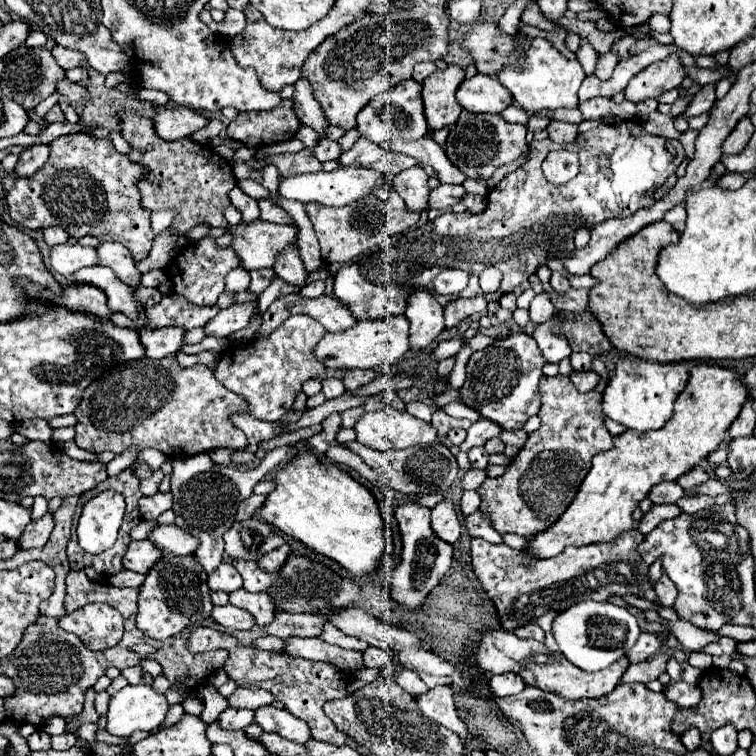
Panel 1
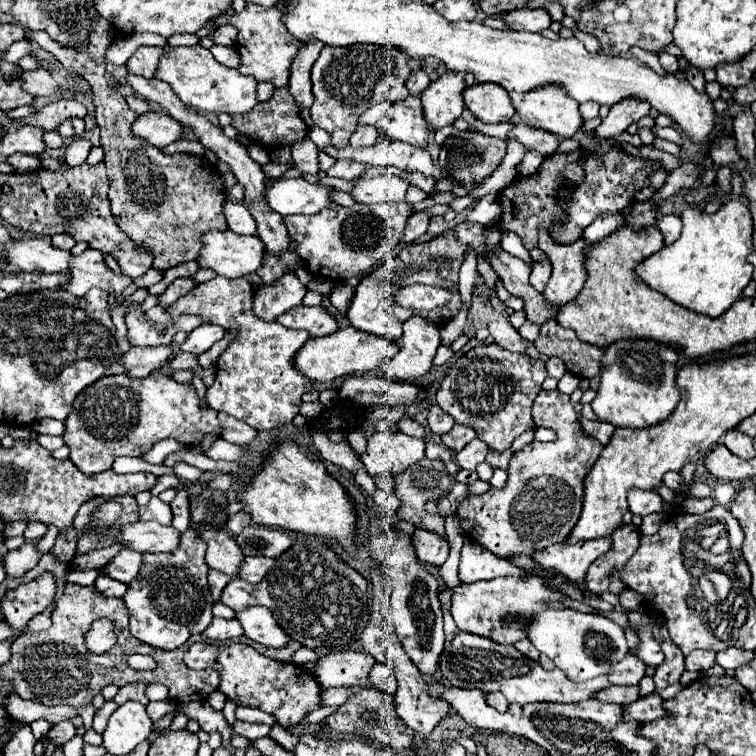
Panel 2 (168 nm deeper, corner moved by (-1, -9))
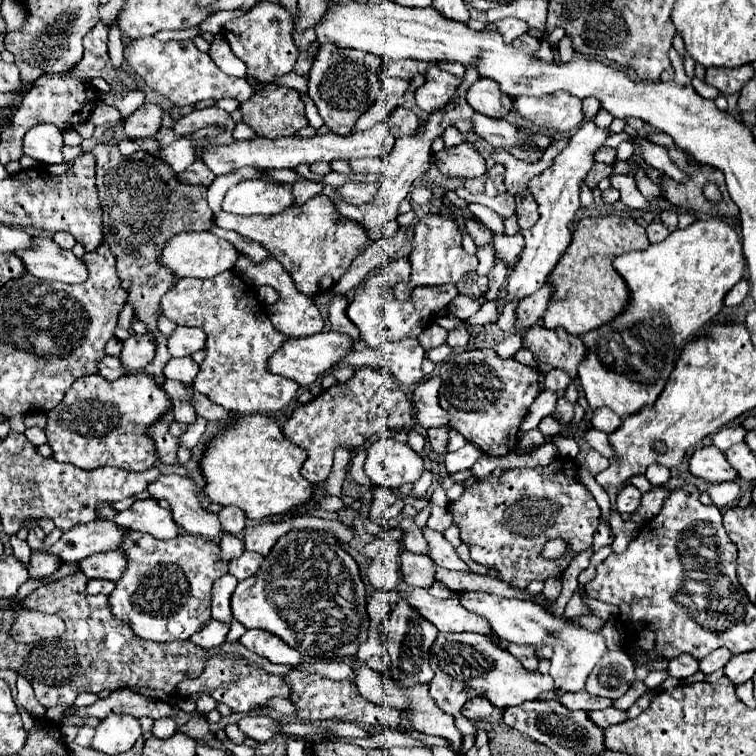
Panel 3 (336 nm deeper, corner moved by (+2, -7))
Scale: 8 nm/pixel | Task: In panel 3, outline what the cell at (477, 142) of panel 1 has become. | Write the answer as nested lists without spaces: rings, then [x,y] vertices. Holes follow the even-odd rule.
[[[460,143],[456,147],[444,147],[434,153],[436,167],[450,177],[482,177],[486,173],[486,161],[472,143]]]

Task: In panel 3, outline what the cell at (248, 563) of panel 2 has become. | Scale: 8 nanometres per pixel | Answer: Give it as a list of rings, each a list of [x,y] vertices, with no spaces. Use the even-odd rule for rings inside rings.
[[[244,551],[238,559],[230,561],[230,575],[234,575],[236,579],[248,579],[252,577],[260,565],[262,565],[264,557],[260,553],[252,553],[252,551]]]

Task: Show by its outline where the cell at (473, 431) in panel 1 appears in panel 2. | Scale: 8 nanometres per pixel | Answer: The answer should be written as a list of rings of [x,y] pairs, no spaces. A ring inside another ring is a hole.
[[[473,439],[469,445],[465,445],[465,447],[455,455],[455,463],[457,463],[461,469],[473,471],[479,463],[485,461],[487,451],[489,451],[487,443],[483,443],[481,439]]]

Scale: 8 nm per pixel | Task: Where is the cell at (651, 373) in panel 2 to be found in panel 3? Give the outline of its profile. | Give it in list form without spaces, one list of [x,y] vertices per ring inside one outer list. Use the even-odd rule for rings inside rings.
[[[708,217],[694,221],[686,229],[672,231],[664,241],[654,243],[644,251],[624,253],[616,257],[614,267],[626,279],[632,293],[632,301],[616,321],[594,329],[592,333],[586,333],[582,337],[588,355],[580,363],[578,375],[590,409],[596,411],[600,407],[608,407],[624,419],[634,413],[640,413],[648,405],[654,405],[674,369],[674,361],[678,357],[676,349],[680,349],[692,333],[696,333],[720,313],[726,293],[742,279],[746,261],[736,225],[722,217]],[[620,343],[628,351],[628,359],[620,359]]]

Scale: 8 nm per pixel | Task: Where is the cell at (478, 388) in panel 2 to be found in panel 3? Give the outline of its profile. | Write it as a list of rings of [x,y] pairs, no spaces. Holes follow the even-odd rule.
[[[472,349],[472,351],[462,351],[450,355],[442,365],[440,365],[440,377],[442,377],[442,387],[440,387],[440,407],[448,413],[450,417],[450,427],[458,429],[470,443],[478,445],[486,455],[506,455],[516,449],[518,445],[518,431],[520,425],[538,395],[538,377],[540,373],[530,367],[522,365],[518,361],[502,359],[494,349]]]

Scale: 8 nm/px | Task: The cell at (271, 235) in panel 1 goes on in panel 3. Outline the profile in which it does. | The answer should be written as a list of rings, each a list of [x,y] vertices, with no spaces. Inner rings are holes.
[[[188,231],[188,233],[178,233],[174,235],[168,245],[164,247],[162,255],[160,255],[160,261],[170,267],[174,271],[174,275],[178,277],[196,277],[196,279],[210,279],[210,277],[216,277],[224,271],[230,271],[234,269],[238,257],[242,253],[226,239],[222,237],[216,237],[214,233],[210,231]]]

